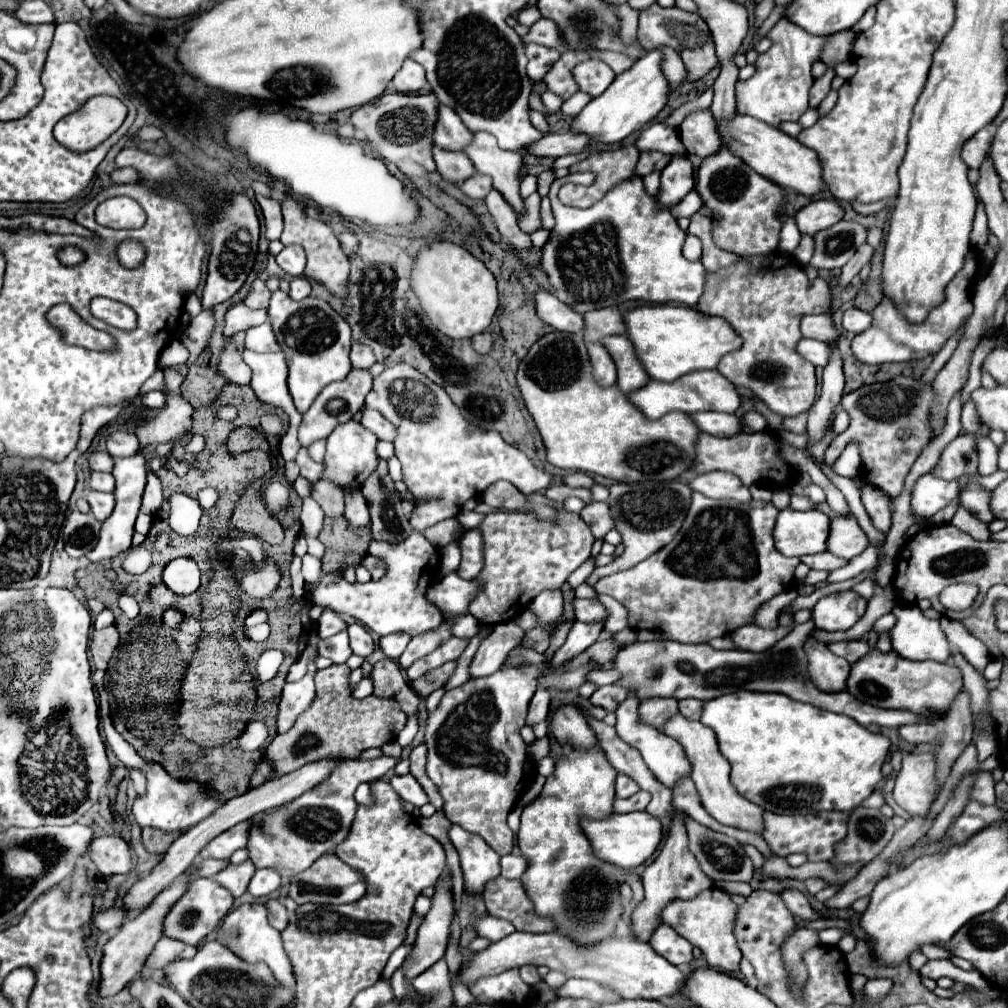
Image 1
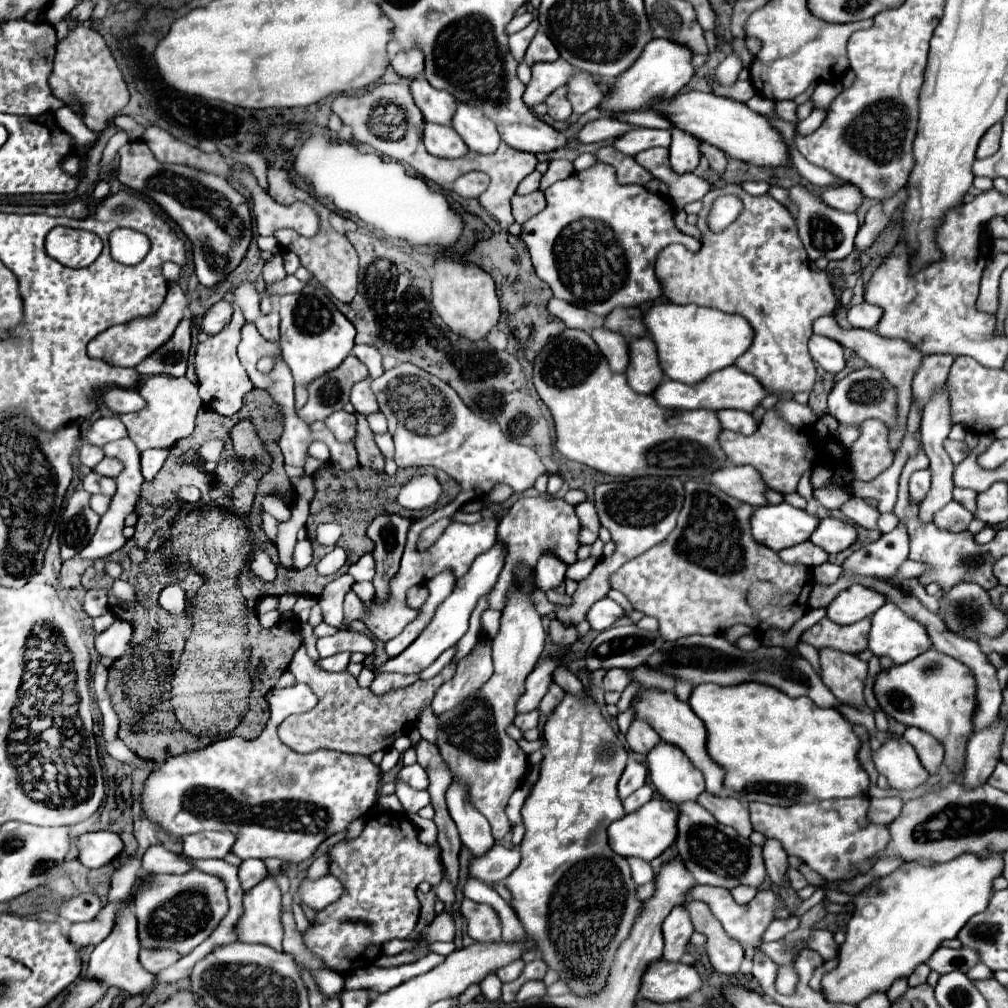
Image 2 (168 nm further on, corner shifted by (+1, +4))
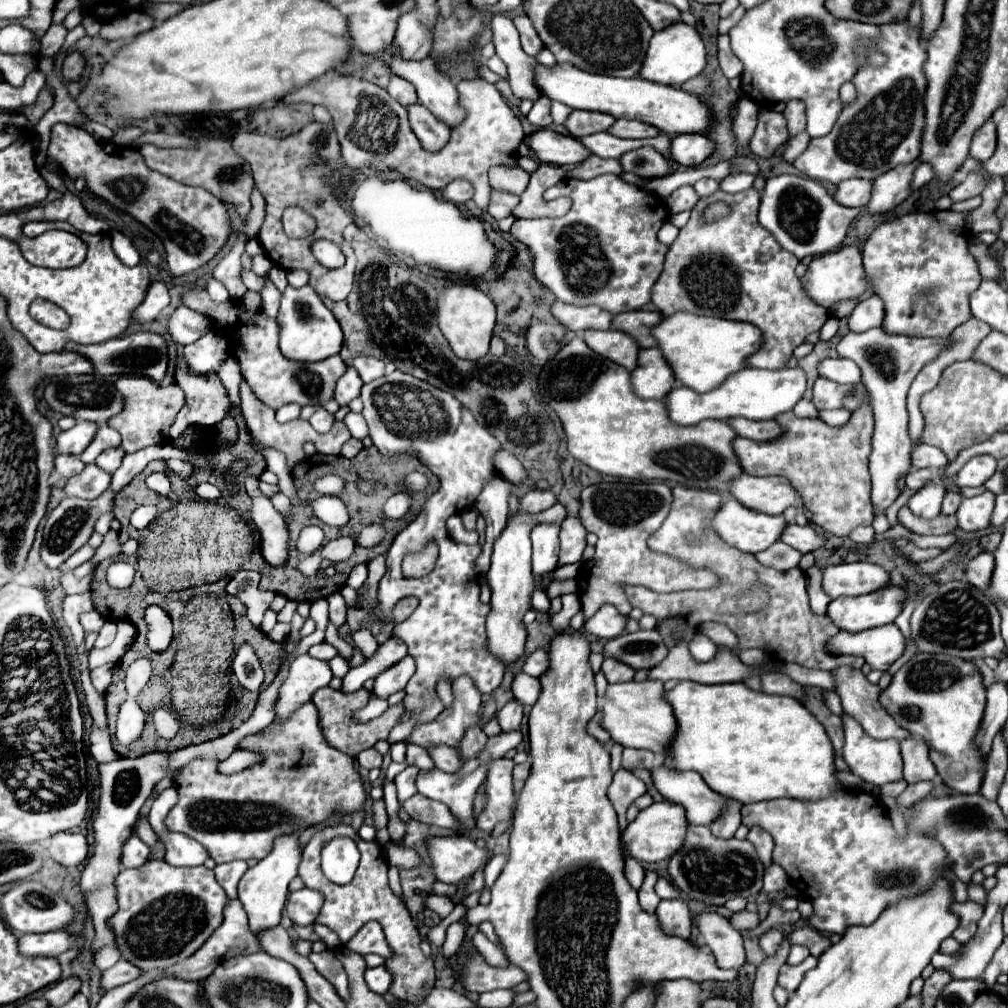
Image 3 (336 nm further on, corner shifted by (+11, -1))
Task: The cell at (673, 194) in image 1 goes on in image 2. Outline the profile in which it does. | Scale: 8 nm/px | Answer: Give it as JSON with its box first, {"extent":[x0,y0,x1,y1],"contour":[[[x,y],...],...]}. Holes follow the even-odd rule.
{"extent":[670,128,700,172],"contour":[[[672,128],[672,144],[670,144],[670,164],[676,172],[692,172],[700,162],[700,140],[692,134],[686,134],[678,128]]]}

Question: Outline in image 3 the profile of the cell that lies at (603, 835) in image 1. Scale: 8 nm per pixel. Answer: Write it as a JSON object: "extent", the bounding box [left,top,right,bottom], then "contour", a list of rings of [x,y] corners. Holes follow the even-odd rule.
{"extent":[620,801,688,863],"contour":[[[670,801],[652,803],[650,807],[642,809],[636,815],[636,819],[632,823],[628,823],[628,827],[622,831],[620,847],[636,861],[648,861],[648,863],[662,861],[680,849],[680,843],[684,839],[684,827],[688,827],[688,821],[686,821],[684,809],[680,805],[670,803]]]}

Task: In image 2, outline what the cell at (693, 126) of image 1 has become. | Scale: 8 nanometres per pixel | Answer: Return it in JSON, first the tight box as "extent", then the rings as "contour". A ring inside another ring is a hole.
{"extent":[702,144,726,176],"contour":[[[702,144],[702,154],[710,160],[712,170],[718,176],[722,176],[724,170],[726,170],[726,156],[724,156],[724,152],[718,150],[718,148],[714,148],[714,146],[710,146],[710,144]]]}

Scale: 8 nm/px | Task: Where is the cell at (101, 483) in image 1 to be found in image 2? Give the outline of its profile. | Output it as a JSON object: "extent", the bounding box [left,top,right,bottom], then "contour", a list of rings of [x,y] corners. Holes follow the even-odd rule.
{"extent":[94,456,122,476],"contour":[[[106,456],[94,470],[96,470],[98,474],[104,474],[104,476],[118,476],[118,474],[122,472],[122,462],[118,462],[116,458]]]}

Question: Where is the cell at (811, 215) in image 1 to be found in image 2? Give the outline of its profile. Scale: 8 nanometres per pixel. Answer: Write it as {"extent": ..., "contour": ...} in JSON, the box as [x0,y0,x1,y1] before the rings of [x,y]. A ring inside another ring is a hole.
{"extent":[822,184,864,212],"contour":[[[842,184],[842,186],[834,186],[834,188],[826,188],[826,192],[822,194],[822,200],[842,212],[856,212],[864,200],[864,196],[858,192],[858,188],[854,184]]]}

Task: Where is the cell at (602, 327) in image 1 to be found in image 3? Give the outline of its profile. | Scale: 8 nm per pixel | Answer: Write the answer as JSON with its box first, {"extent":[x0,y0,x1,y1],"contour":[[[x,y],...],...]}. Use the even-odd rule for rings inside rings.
{"extent":[612,311,664,347],"contour":[[[626,311],[612,317],[612,329],[624,331],[640,347],[656,347],[656,339],[650,335],[650,329],[662,321],[664,315],[650,311]]]}

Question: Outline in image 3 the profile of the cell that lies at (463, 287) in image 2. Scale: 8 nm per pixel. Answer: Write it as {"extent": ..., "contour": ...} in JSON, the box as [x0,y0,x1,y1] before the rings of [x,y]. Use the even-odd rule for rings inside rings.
{"extent":[438,281,496,359],"contour":[[[448,281],[438,293],[438,325],[448,339],[452,351],[462,359],[480,359],[488,353],[488,343],[492,339],[492,329],[496,323],[496,307],[472,283],[452,283]]]}

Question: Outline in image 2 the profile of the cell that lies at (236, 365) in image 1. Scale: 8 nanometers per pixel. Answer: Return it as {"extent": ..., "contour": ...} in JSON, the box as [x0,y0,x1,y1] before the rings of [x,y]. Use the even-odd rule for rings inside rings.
{"extent":[194,308,254,416],"contour":[[[234,308],[232,322],[222,332],[210,336],[206,342],[200,342],[196,348],[196,356],[194,356],[194,370],[198,376],[200,396],[210,410],[214,410],[222,416],[236,414],[242,408],[244,394],[248,394],[254,388],[244,366],[240,364],[240,360],[236,356],[236,346],[240,342],[242,324],[244,324],[244,316],[242,316],[240,308]]]}

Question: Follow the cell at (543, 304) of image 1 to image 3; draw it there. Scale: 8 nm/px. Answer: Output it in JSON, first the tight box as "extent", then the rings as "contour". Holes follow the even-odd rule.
{"extent":[550,301,612,333],"contour":[[[556,301],[550,311],[566,329],[574,333],[582,333],[586,329],[608,329],[612,321],[612,315],[608,311],[600,311],[598,307],[574,307]]]}

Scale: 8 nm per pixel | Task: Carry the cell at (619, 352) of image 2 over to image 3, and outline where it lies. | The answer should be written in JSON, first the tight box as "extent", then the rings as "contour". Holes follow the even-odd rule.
{"extent":[582,329,638,371],"contour":[[[588,329],[588,331],[582,333],[582,339],[588,343],[588,347],[592,351],[610,359],[612,363],[616,363],[616,365],[620,365],[628,371],[632,371],[632,367],[636,367],[638,345],[632,337],[624,335],[622,331],[616,331],[616,329],[606,329],[606,331]]]}

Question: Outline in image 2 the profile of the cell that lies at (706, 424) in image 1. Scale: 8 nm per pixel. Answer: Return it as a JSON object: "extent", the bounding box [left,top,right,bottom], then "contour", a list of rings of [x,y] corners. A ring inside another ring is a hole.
{"extent":[718,410,758,434],"contour":[[[720,410],[718,418],[726,430],[740,432],[740,434],[754,434],[758,430],[758,422],[754,420],[752,414],[742,412],[742,410]]]}

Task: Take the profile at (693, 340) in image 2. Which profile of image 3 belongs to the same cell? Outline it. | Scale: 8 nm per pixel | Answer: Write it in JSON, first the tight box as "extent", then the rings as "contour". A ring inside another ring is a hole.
{"extent":[652,311,762,393],"contour":[[[686,311],[664,317],[652,335],[658,341],[658,349],[672,367],[674,379],[690,387],[696,393],[706,393],[718,387],[732,371],[746,367],[746,357],[756,353],[762,343],[762,333],[758,327],[742,321],[728,321],[720,317],[704,317]]]}

